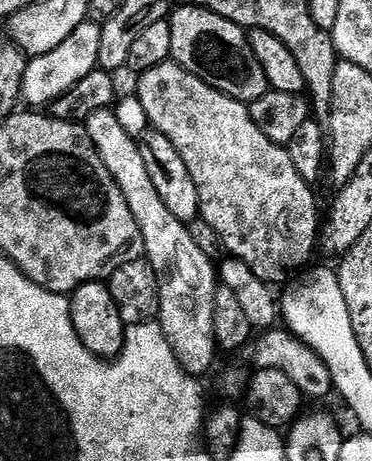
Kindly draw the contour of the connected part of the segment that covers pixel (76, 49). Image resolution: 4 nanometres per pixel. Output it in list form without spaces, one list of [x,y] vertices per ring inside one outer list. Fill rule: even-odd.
[[[101,24],[81,25],[60,47],[39,53],[27,64],[22,95],[30,107],[50,107],[66,93],[85,82],[90,73],[99,68],[98,60],[104,57],[104,29]],[[45,105],[45,106],[42,106]]]

